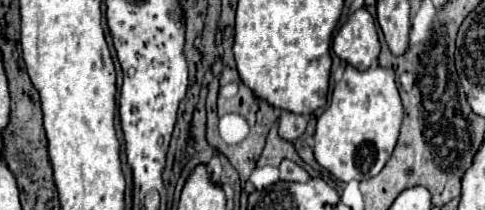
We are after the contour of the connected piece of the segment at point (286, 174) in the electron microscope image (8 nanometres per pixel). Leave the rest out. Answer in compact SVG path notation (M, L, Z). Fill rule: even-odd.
M282 160L282 164L280 164L280 180L286 180L286 182L306 182L308 178L310 178L310 174L302 166L298 166L292 160Z

